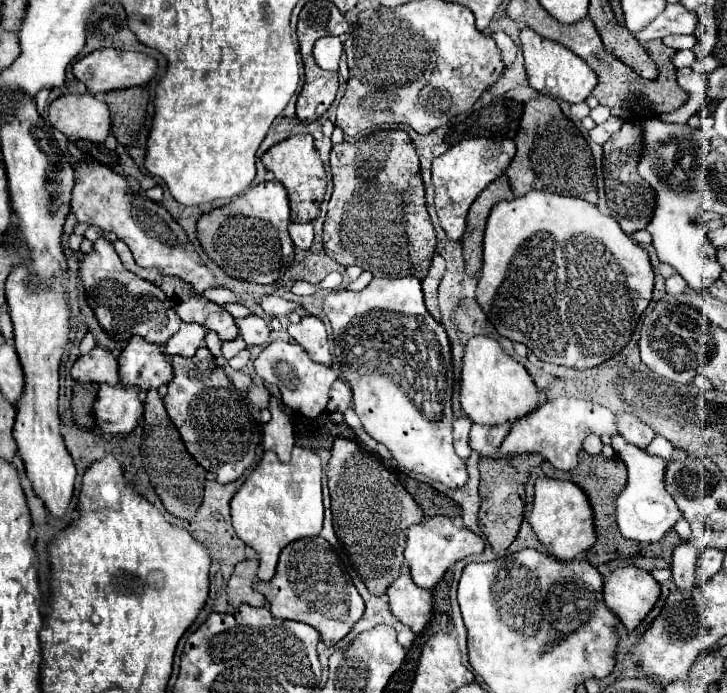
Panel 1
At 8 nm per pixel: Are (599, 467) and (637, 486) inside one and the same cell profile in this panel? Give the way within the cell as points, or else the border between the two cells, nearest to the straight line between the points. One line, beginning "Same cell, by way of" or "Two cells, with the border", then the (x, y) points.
Two cells, with the border (617, 456), (626, 464), (627, 485), (616, 499), (616, 523), (624, 539), (637, 541)

